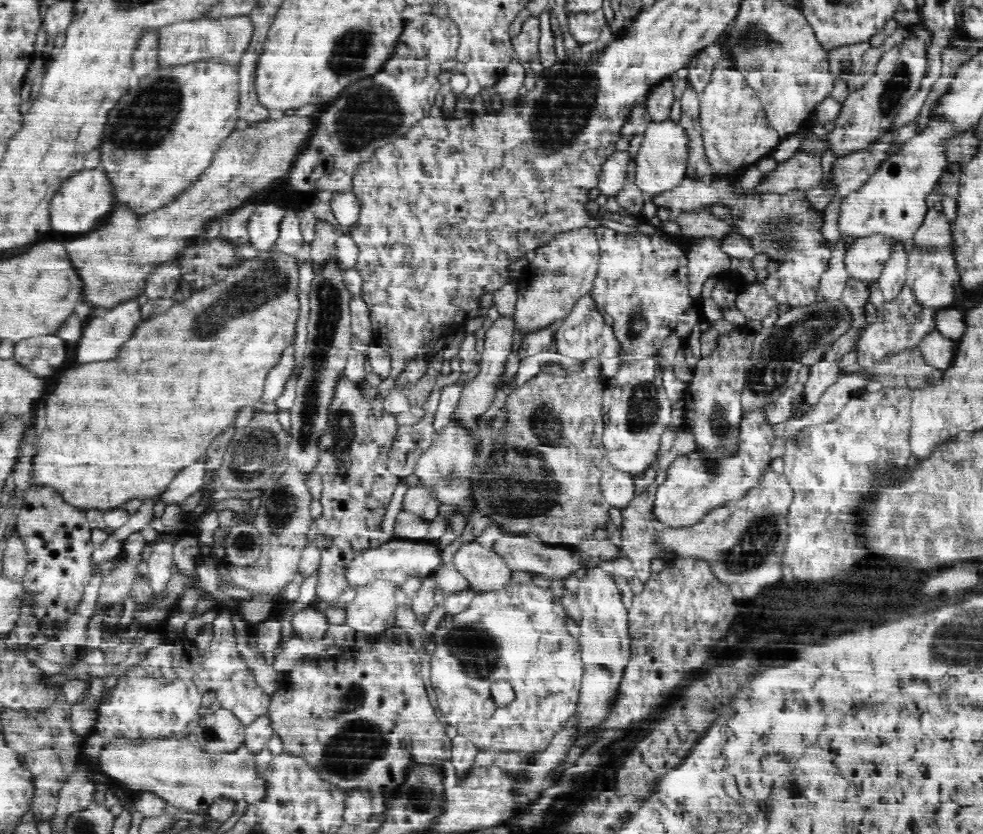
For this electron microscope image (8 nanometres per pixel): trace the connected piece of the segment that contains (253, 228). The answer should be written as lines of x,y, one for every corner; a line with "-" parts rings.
272,202
255,206
245,222
248,245
258,251
275,245
279,224
285,212
286,207

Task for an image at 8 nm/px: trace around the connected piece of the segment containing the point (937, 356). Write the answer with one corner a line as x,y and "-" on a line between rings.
938,329
928,331
919,342
924,360
934,368
946,368
954,352
954,340
944,336

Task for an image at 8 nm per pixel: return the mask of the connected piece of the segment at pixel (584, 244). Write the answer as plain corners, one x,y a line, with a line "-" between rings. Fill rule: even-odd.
590,225
560,231
535,251
536,257
525,266
523,277
517,281
516,326
523,329
545,327
566,319
578,298
591,292
602,258
598,231

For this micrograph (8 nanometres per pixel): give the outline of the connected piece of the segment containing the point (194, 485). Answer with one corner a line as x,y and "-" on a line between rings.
203,457
200,462
196,462
194,466
187,466
180,470
178,476
174,478
174,482
170,484
168,492
164,494
164,504
182,503
188,496
196,494
203,483

